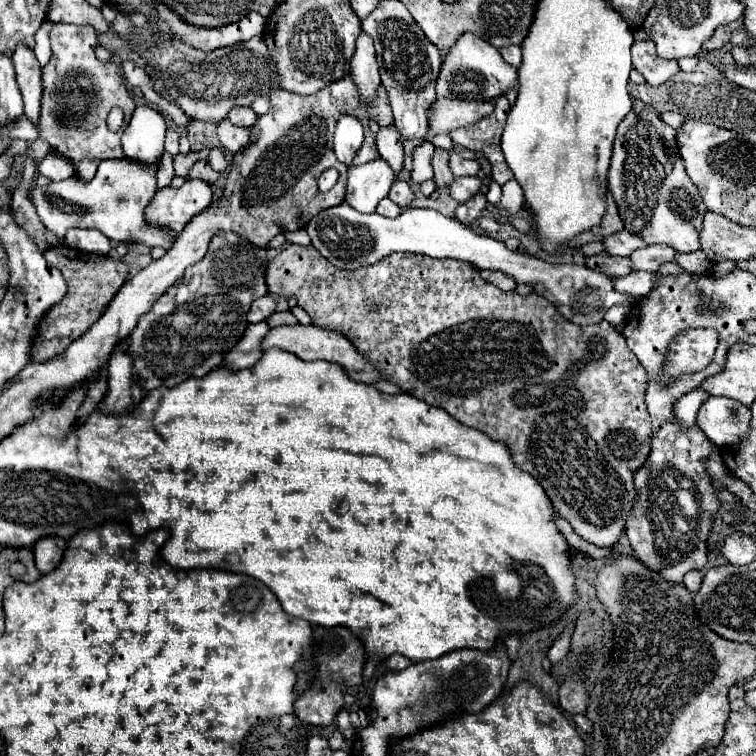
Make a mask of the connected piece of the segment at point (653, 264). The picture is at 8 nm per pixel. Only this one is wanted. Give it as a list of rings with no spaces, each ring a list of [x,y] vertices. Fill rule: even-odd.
[[[644,246],[640,250],[634,250],[630,254],[630,266],[632,270],[644,270],[644,272],[658,272],[660,264],[674,262],[676,252],[670,250],[670,246]]]

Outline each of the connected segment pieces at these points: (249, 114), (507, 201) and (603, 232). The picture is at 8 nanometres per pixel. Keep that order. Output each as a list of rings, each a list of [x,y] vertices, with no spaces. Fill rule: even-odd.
[[[238,106],[238,108],[230,110],[228,120],[230,120],[234,126],[248,126],[248,128],[250,128],[250,126],[254,126],[254,122],[258,120],[258,116],[254,114],[252,108],[242,108],[242,106]]]
[[[510,180],[502,186],[502,202],[500,206],[508,212],[508,214],[516,214],[522,210],[522,202],[524,202],[524,192],[520,188],[520,184],[516,180]]]
[[[606,192],[606,214],[602,216],[600,224],[594,226],[592,230],[586,230],[584,234],[576,236],[568,246],[570,248],[578,248],[582,244],[588,244],[588,242],[598,242],[598,240],[604,240],[608,234],[614,234],[614,232],[620,232],[624,226],[622,226],[622,220],[618,216],[618,208],[614,204],[614,198],[610,192]]]

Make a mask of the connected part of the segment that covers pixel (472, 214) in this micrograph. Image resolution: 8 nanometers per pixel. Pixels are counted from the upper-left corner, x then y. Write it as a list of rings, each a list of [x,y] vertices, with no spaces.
[[[476,194],[474,198],[470,198],[468,202],[464,202],[464,204],[460,204],[456,208],[456,218],[462,224],[470,224],[470,222],[474,222],[480,216],[480,212],[484,208],[486,208],[486,196],[484,194]]]

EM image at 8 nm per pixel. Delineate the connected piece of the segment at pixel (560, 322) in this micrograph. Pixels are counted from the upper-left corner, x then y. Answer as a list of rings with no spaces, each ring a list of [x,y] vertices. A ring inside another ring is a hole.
[[[288,244],[268,264],[266,284],[268,284],[270,294],[278,294],[286,300],[294,296],[298,300],[298,306],[308,312],[314,326],[344,334],[352,342],[356,352],[362,354],[374,368],[378,368],[386,380],[398,384],[402,392],[412,394],[414,398],[420,398],[420,400],[428,402],[430,406],[444,408],[458,422],[464,422],[466,426],[476,428],[494,440],[506,442],[512,450],[512,458],[514,458],[516,466],[522,468],[524,472],[532,474],[542,484],[542,488],[546,490],[548,498],[552,500],[556,512],[570,522],[570,526],[574,528],[574,532],[580,538],[584,538],[586,542],[590,542],[598,548],[610,548],[620,538],[620,534],[624,532],[626,518],[632,510],[634,496],[636,496],[634,480],[632,480],[634,472],[648,458],[648,452],[644,452],[644,448],[650,444],[652,424],[650,424],[650,414],[648,414],[646,402],[644,402],[644,394],[648,388],[648,374],[646,374],[644,366],[638,362],[638,358],[634,358],[634,354],[626,346],[626,340],[622,338],[622,334],[614,326],[610,326],[606,320],[602,320],[600,324],[594,324],[594,326],[574,326],[572,322],[566,322],[566,318],[562,318],[562,314],[558,314],[558,310],[554,310],[552,302],[548,302],[540,294],[532,292],[528,296],[522,296],[514,290],[502,292],[498,286],[482,280],[480,270],[476,270],[470,262],[448,260],[448,258],[446,260],[426,258],[420,254],[392,254],[390,258],[384,258],[382,262],[378,262],[374,266],[364,266],[362,270],[350,272],[350,270],[338,270],[338,268],[330,266],[330,262],[326,262],[326,258],[322,258],[318,254],[318,250],[314,250],[312,244],[308,244],[308,246]]]

